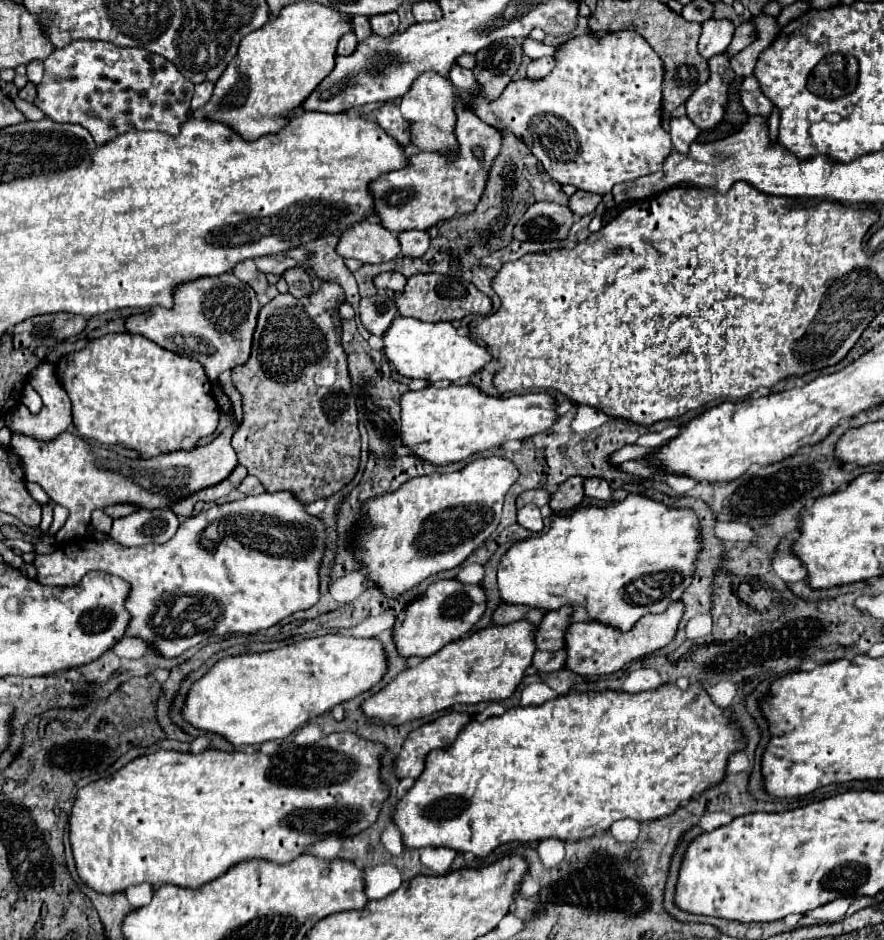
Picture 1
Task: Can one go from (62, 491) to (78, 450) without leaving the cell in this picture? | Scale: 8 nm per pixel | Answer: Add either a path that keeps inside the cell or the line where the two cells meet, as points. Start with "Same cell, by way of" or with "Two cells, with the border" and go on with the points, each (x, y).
Same cell, by way of (66, 487)

